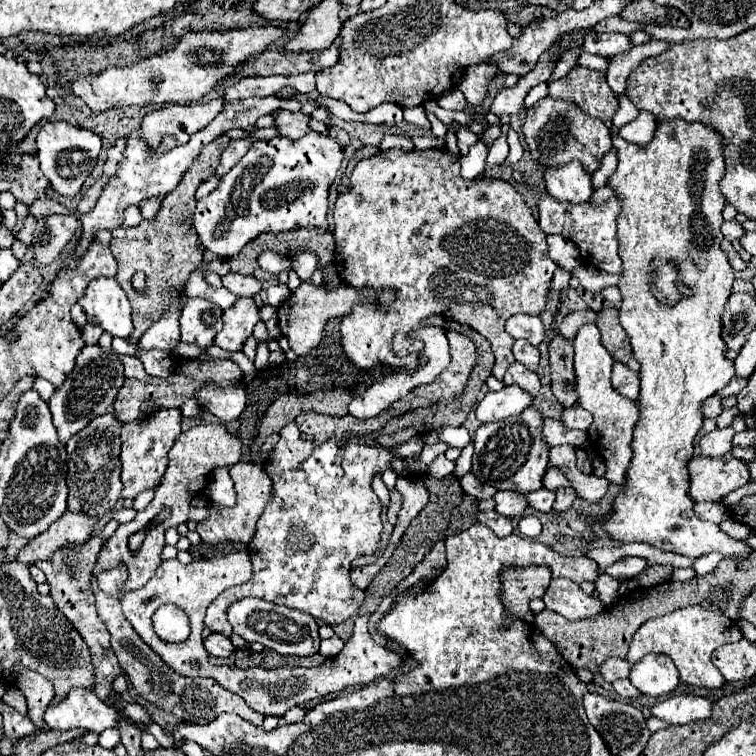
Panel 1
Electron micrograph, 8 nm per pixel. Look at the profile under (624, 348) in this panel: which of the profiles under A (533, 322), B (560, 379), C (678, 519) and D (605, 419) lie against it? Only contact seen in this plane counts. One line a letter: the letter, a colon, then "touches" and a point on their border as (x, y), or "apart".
A: apart
B: apart
C: touches (628, 339)
D: touches (602, 343)

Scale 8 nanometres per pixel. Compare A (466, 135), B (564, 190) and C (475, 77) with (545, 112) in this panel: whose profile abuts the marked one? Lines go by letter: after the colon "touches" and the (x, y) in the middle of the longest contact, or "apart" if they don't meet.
A: apart
B: touches (571, 161)
C: apart

